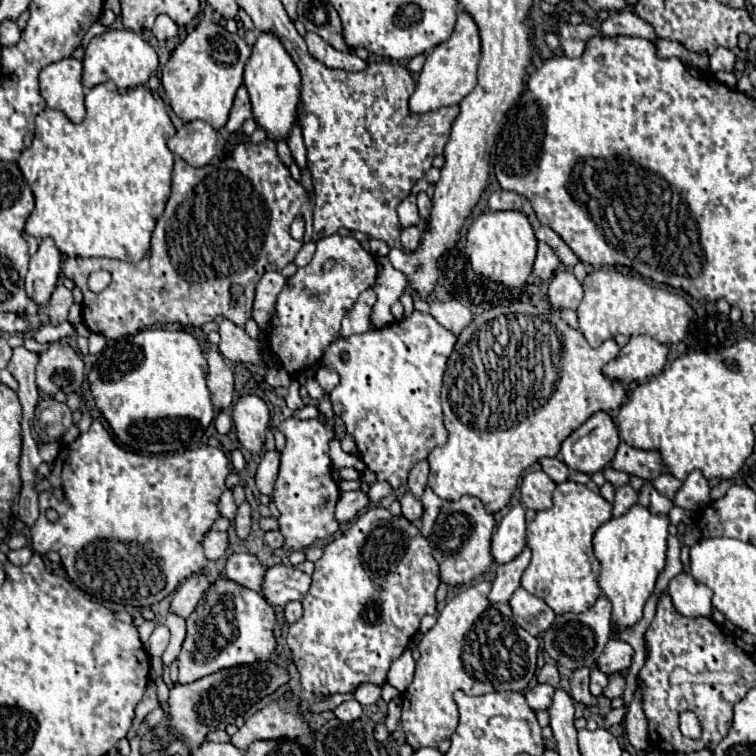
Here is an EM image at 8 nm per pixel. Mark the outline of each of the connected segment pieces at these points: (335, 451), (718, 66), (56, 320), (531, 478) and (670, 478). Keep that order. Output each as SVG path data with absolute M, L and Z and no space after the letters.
M336 438L330 441L330 458L332 461L332 477L334 481L335 479L338 479L339 483L340 479L335 478L335 475L340 469L344 467L353 467L359 472L362 472L366 468L365 463L360 458L343 452L340 441Z
M718 47L712 55L710 55L710 63L708 63L708 71L710 73L718 73L718 71L732 71L736 63L736 57L730 49L726 47Z
M58 285L50 297L50 323L60 325L68 319L68 309L72 305L72 291L68 291L64 285Z
M530 471L522 479L522 505L534 511L552 507L552 491L556 483L544 471Z
M664 473L664 475L660 475L658 479L654 479L652 485L654 485L654 487L658 489L658 493L662 493L666 499L674 501L678 489L682 487L682 481L678 481L678 479L676 479L674 475L670 475L670 473Z

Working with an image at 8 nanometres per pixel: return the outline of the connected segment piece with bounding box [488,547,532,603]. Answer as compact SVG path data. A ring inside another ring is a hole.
M526 547L516 559L512 559L504 565L498 565L496 579L492 581L492 591L488 595L490 601L498 603L498 601L508 601L512 597L512 593L520 587L520 577L524 573L524 569L530 563L530 553L532 553L532 549Z

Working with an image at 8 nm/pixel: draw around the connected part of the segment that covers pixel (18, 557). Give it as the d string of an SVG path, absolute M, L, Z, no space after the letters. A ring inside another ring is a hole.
M22 547L22 549L14 549L14 551L8 551L8 561L12 565L26 565L32 557L32 551L28 547Z

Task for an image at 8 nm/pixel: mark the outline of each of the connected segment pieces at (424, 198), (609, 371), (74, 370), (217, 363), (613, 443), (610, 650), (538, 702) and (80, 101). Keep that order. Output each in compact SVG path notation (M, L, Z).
M418 193L418 211L420 211L420 217L426 225L428 217L430 217L430 211L432 211L432 199L426 193Z
M634 335L628 345L622 347L620 355L610 361L604 373L612 379L620 379L622 383L644 381L658 375L668 357L668 345L656 341L650 335Z
M52 343L38 361L36 367L36 385L46 395L54 395L58 391L72 393L78 391L84 379L84 363L82 357L66 343Z
M218 351L208 355L208 389L216 409L228 409L234 401L234 373L224 363L224 357Z
M598 411L562 443L560 457L572 471L592 475L614 459L618 443L618 429L610 415Z
M612 639L606 643L604 651L598 655L596 659L596 667L606 673L606 675L612 675L612 673L618 673L618 671L624 671L630 667L630 661L632 661L632 647L624 641L618 641L618 639Z
M536 685L536 687L524 691L524 697L534 711L546 709L552 701L552 695L554 695L554 687L550 687L550 685Z
M68 57L46 65L40 71L40 93L48 107L62 111L72 123L80 123L86 115L82 61Z

